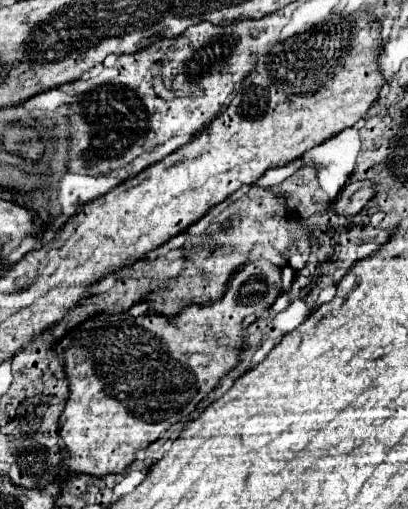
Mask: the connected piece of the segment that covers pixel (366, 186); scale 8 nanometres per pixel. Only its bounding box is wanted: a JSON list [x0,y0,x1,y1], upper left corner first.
[331,180,375,216]

